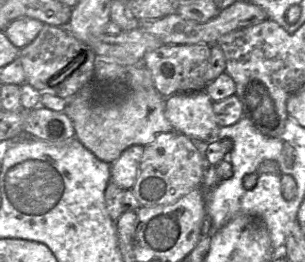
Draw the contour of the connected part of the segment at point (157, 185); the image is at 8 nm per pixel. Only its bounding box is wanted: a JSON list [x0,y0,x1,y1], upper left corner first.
[131,130,206,207]

